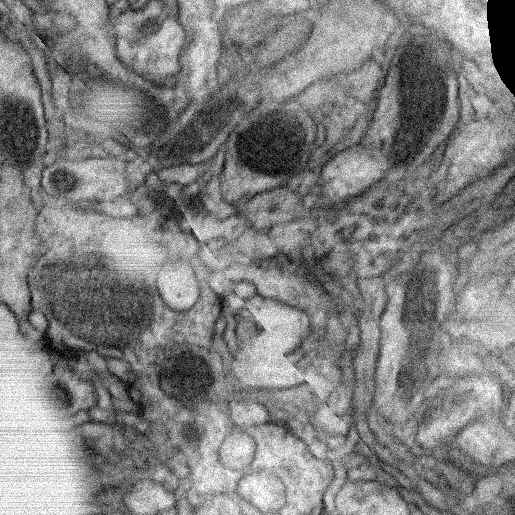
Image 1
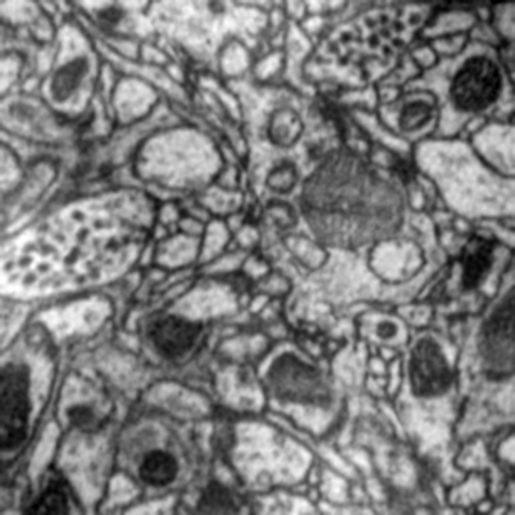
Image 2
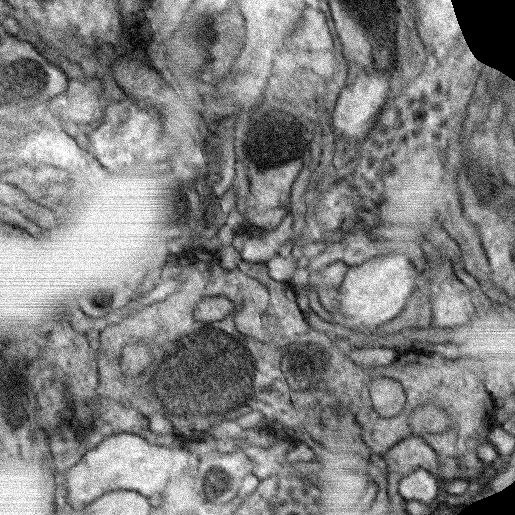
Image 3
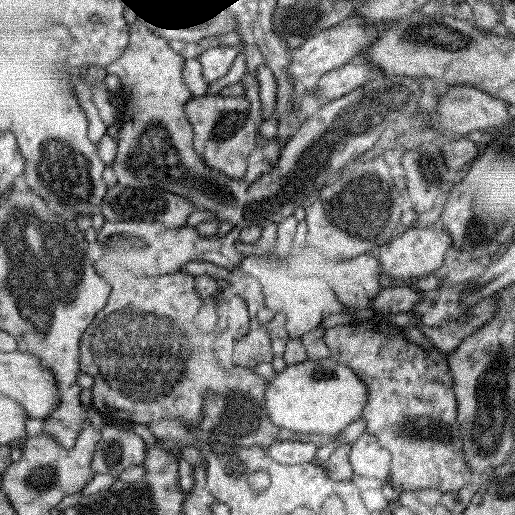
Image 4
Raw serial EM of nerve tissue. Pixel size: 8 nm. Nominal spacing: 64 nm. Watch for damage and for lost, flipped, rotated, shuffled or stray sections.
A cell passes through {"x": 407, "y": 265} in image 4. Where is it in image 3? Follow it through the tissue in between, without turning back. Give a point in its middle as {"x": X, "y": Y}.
{"x": 355, "y": 116}

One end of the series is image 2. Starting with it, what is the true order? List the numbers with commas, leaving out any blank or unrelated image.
2, 3, 1, 4

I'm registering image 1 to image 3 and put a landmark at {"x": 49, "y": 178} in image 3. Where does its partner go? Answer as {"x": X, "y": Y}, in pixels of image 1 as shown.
{"x": 66, "y": 26}

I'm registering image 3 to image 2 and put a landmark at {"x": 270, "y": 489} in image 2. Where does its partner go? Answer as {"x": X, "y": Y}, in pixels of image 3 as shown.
{"x": 113, "y": 111}

